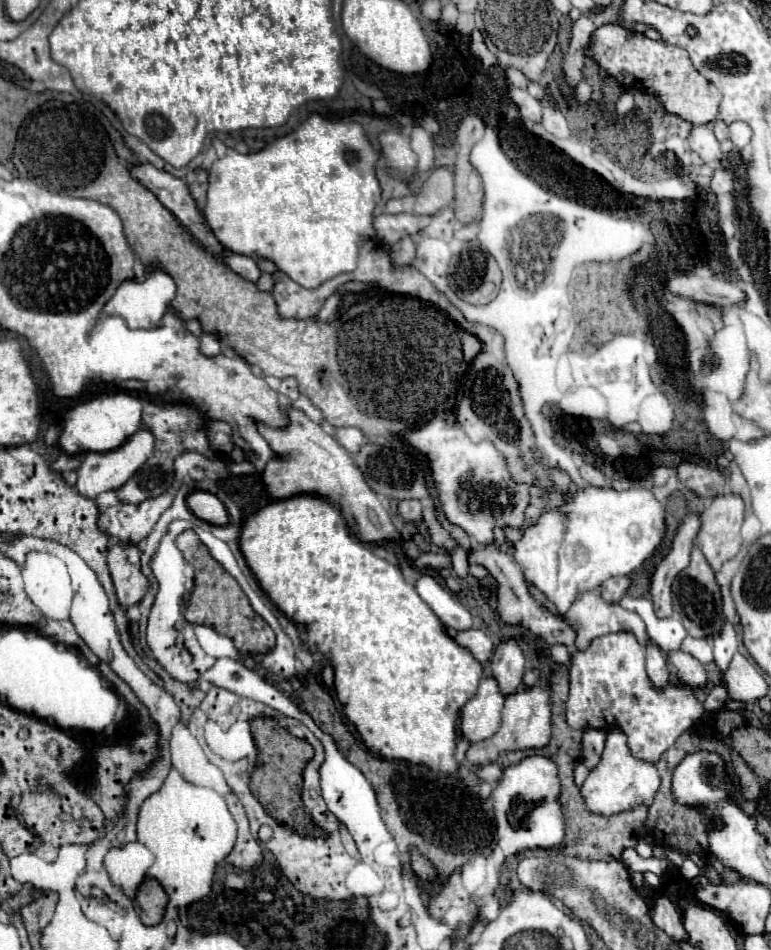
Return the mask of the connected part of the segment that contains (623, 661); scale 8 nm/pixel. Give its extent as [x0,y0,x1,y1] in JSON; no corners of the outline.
[566,631,704,763]

